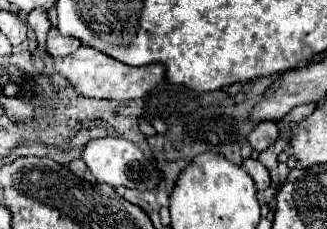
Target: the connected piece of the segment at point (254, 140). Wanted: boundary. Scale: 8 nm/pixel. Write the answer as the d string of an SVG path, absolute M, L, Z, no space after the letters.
M264 120L264 122L260 122L260 124L254 126L254 130L248 136L248 142L252 144L254 150L262 152L268 146L272 146L276 142L276 138L278 138L278 126L276 126L276 122L274 120Z

